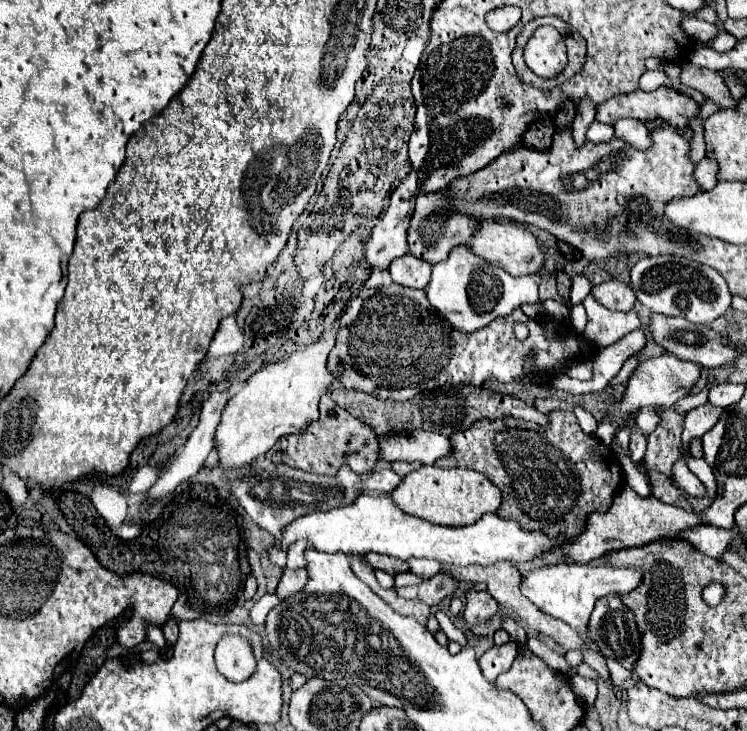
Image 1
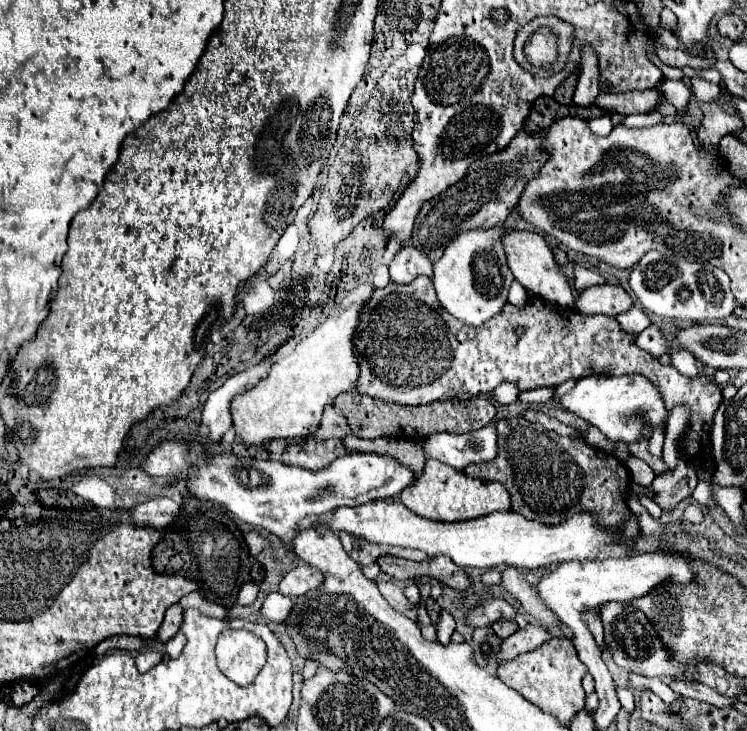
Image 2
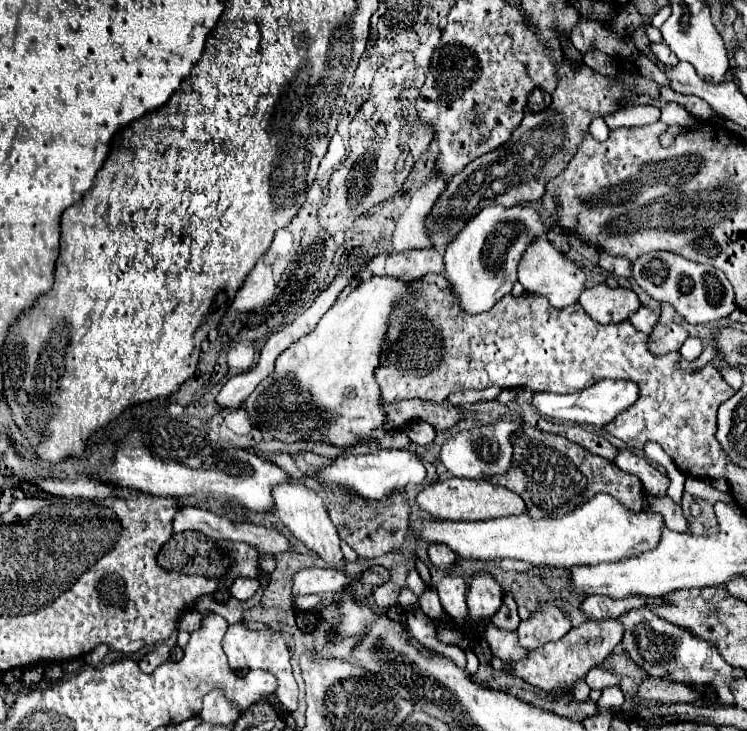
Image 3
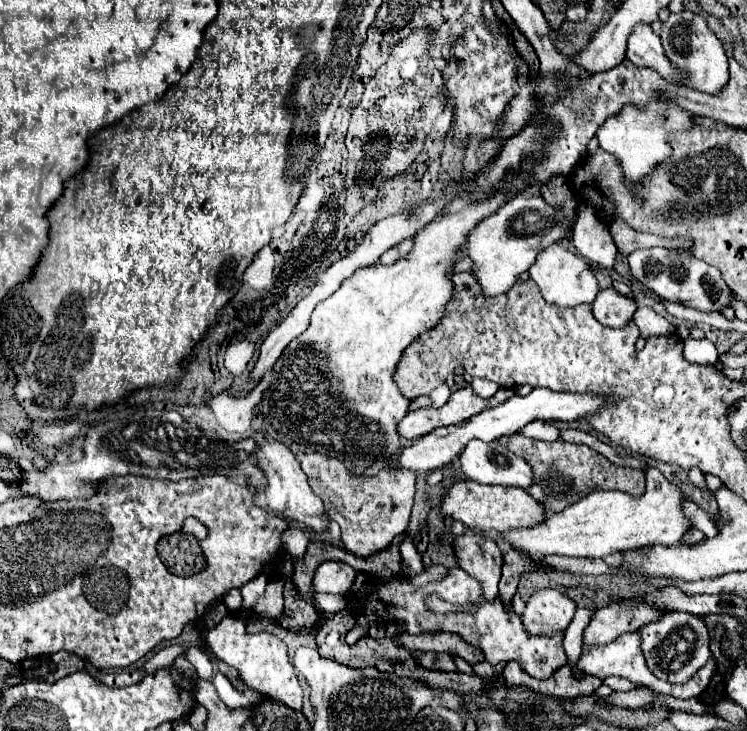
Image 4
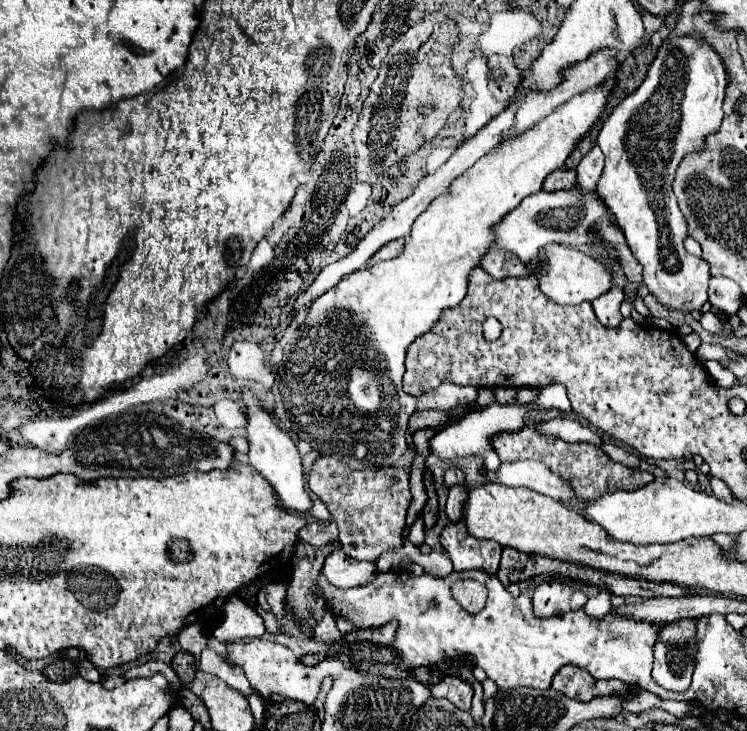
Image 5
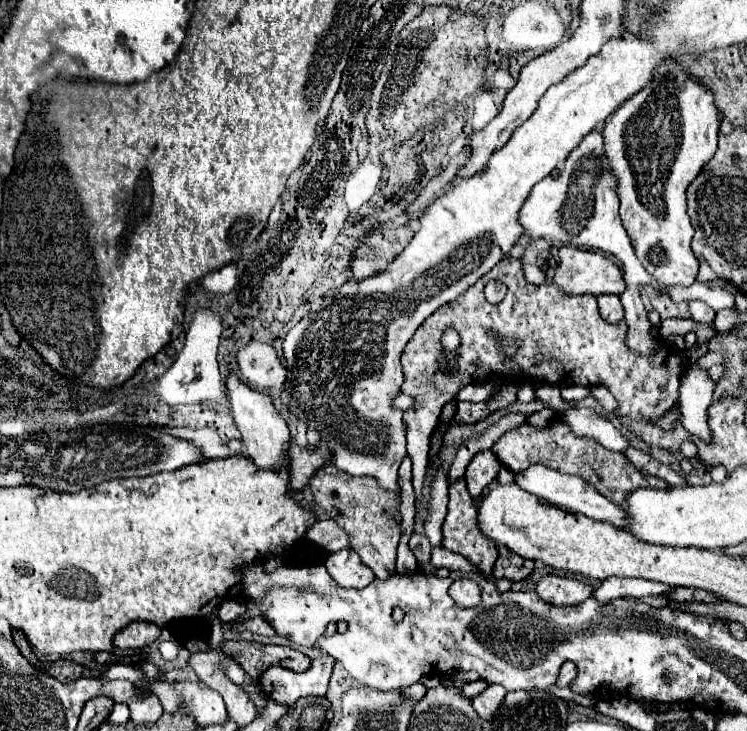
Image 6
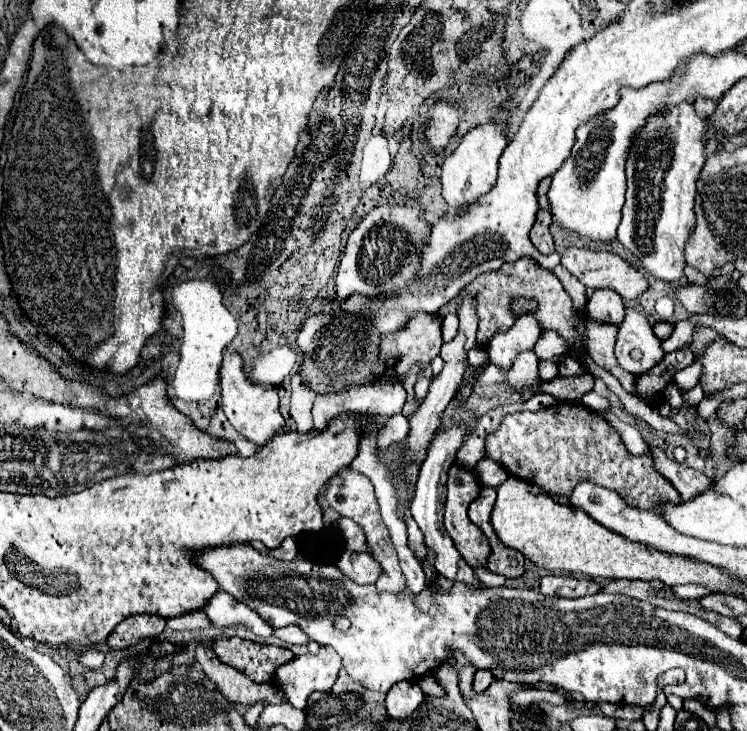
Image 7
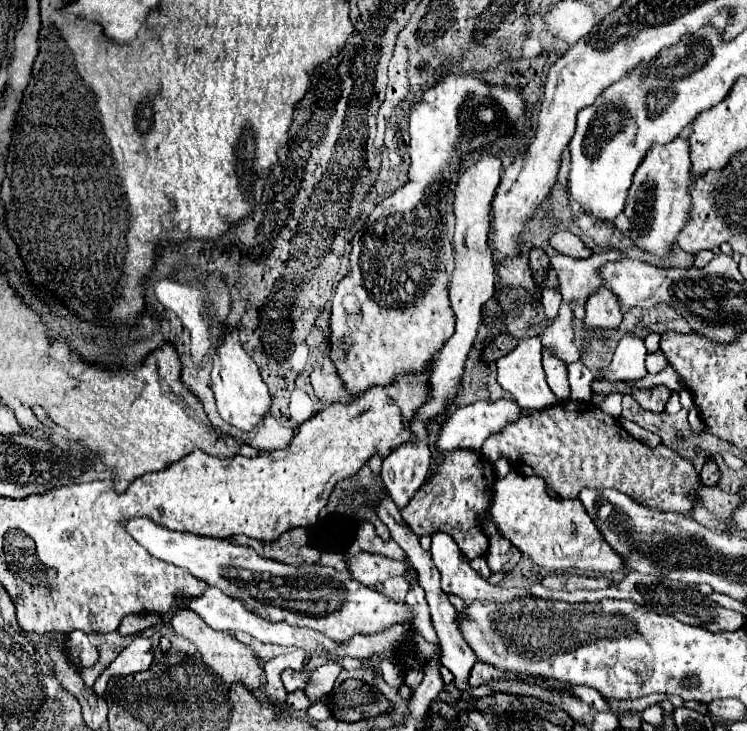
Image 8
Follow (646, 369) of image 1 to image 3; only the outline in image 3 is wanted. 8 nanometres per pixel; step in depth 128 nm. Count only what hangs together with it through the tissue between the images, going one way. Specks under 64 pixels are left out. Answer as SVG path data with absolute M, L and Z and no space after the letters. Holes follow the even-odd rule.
M688 338L682 348L680 348L680 354L688 360L688 362L694 362L694 358L698 358L702 354L702 340L700 338ZM600 380L594 386L572 392L572 394L550 394L550 392L536 392L532 396L532 406L540 416L552 418L556 422L568 422L568 424L590 424L590 426L604 426L614 420L616 414L624 412L638 400L638 388L636 384L628 380Z

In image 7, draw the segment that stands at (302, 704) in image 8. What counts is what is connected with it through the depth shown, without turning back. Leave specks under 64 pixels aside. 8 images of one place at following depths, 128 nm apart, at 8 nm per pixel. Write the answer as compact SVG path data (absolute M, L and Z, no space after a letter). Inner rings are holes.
M194 610L190 614L182 614L178 618L170 618L168 626L172 630L204 630L210 626L210 620L204 616L202 610ZM208 642L196 644L196 660L202 666L202 670L210 676L210 680L218 686L218 690L224 696L228 696L228 700L238 704L240 708L248 708L250 704L258 702L258 700L268 700L270 704L288 702L276 684L272 684L272 682L258 684L258 682L250 680L246 674L242 674L240 670L218 660L218 656L214 654L214 650Z

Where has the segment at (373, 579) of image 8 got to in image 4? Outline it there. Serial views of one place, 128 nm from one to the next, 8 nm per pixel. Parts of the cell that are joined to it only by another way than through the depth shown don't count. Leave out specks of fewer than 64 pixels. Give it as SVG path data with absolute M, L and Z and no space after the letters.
M338 560L322 562L314 574L314 590L330 594L348 594L358 572Z

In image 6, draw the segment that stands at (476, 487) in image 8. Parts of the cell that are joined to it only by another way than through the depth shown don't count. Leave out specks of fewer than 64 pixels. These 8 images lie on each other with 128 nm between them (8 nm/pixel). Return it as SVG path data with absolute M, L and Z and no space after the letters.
M464 478L456 480L450 484L450 504L448 504L448 516L444 520L444 548L448 548L450 552L456 552L456 554L462 554L464 558L468 558L474 566L478 566L484 574L490 574L492 572L492 564L496 562L496 544L486 538L480 530L480 524L478 524L478 510L472 502L472 496L466 488L466 482Z

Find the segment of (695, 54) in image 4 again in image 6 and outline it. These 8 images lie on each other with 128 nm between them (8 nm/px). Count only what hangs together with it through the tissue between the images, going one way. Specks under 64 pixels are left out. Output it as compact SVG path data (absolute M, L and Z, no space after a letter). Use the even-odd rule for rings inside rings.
M664 62L656 70L654 80L642 88L636 96L626 100L604 124L604 142L612 172L618 178L620 218L626 228L632 248L644 268L662 284L690 286L698 274L698 260L692 254L690 240L694 228L686 212L686 188L700 174L704 164L714 156L718 144L718 110L714 106L712 92L700 82L690 78L678 62ZM692 300L692 302L690 302L690 318L692 318L694 322L712 324L712 322L714 322L714 316L716 316L716 312L714 312L708 304L704 304L704 302L700 302L700 300Z

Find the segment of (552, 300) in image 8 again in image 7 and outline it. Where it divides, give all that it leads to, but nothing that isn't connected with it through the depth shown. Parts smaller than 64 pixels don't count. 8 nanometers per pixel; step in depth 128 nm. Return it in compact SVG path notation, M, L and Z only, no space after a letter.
M524 314L516 318L514 326L508 332L500 332L490 340L488 344L490 362L500 364L500 368L508 368L508 364L512 364L512 360L508 358L518 356L526 348L534 348L538 338L540 338L540 322L534 316Z

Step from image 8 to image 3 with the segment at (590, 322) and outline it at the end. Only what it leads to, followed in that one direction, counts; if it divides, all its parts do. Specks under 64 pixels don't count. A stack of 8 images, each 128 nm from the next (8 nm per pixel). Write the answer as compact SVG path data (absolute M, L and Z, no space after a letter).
M606 284L584 290L580 304L590 314L590 318L600 324L624 322L640 308L636 292L628 288L610 288Z

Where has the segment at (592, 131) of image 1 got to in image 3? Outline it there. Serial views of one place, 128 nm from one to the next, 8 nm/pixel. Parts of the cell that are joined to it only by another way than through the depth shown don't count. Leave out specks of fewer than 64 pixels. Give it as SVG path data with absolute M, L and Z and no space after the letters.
M594 120L590 124L590 134L596 136L596 140L606 140L610 132L608 132L608 126L604 124L604 120Z

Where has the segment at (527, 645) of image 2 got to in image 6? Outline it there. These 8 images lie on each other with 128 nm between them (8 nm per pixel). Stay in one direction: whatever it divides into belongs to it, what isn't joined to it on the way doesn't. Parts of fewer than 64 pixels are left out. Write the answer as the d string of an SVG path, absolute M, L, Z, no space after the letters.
M556 574L544 576L536 586L536 594L544 602L554 604L554 606L580 604L588 596L592 596L592 592L594 592L594 588L590 584L584 584L580 580L572 580L566 576L556 576Z

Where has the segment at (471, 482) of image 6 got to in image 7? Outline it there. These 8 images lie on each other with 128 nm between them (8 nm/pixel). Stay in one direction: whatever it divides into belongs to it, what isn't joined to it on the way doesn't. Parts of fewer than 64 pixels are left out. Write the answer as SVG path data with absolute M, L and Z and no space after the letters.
M480 460L474 468L478 474L480 474L480 482L482 486L492 486L492 488L498 488L506 478L508 478L508 472L504 470L504 466L496 464L494 460Z

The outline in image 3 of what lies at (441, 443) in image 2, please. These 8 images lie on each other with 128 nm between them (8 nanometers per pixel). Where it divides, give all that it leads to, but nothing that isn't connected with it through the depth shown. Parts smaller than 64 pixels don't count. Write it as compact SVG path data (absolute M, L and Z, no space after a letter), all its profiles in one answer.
M498 422L490 426L472 428L468 432L458 432L450 436L450 440L442 446L440 458L444 466L458 478L470 478L470 480L484 480L490 476L506 474L512 466L512 446L510 446L510 434L512 434L510 422Z

